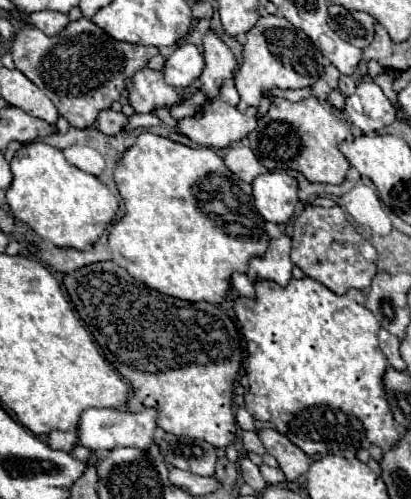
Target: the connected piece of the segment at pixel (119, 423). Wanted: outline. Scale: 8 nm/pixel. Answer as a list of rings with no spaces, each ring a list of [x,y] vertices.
[[[85,409],[79,417],[77,437],[83,447],[93,451],[107,451],[115,447],[149,447],[149,443],[153,443],[153,431],[157,427],[155,415],[157,411],[153,409],[145,409],[141,413],[121,413],[121,409]]]

